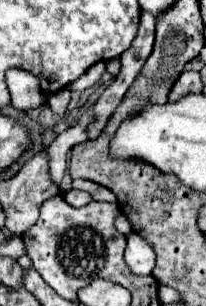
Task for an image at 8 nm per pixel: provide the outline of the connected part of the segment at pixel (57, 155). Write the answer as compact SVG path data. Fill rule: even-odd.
M92 108L86 110L86 112L80 116L80 120L78 120L76 126L72 126L72 128L68 128L66 132L58 134L58 138L46 148L49 159L50 177L55 184L59 185L64 177L67 168L66 152L68 152L76 142L86 140L86 126L88 126L90 122L92 122Z

